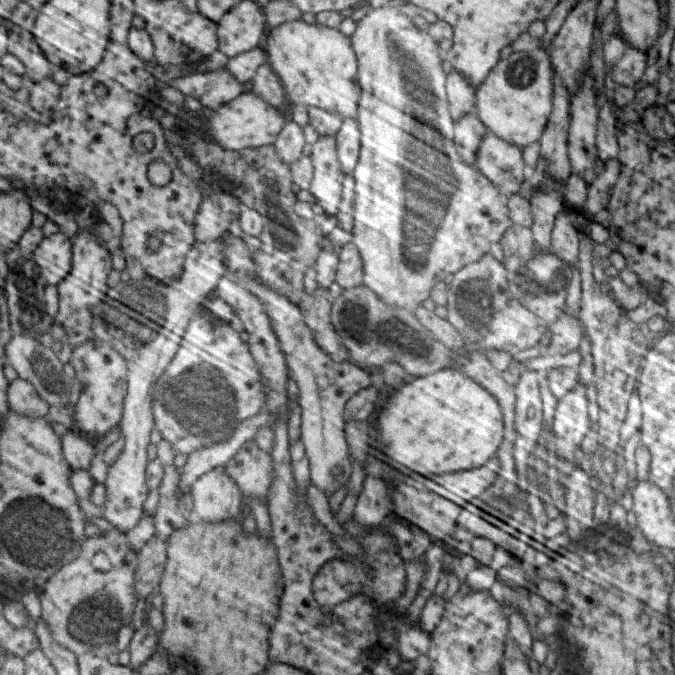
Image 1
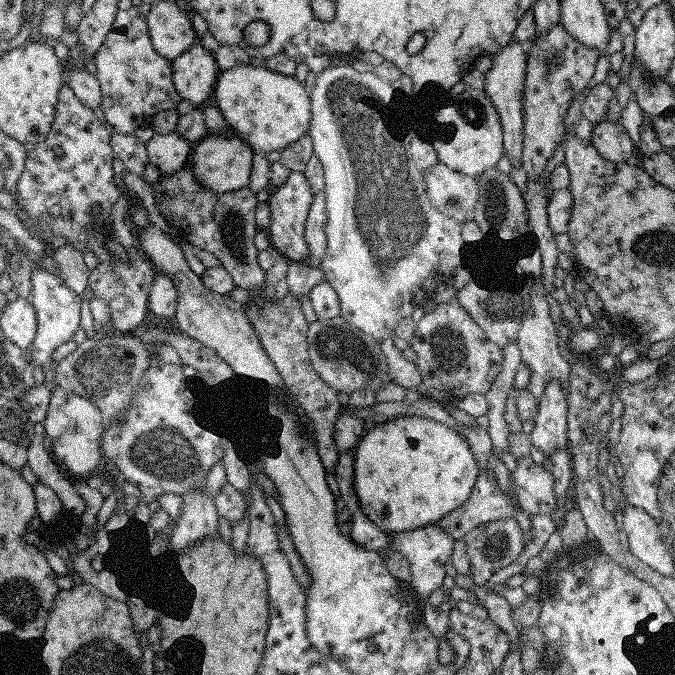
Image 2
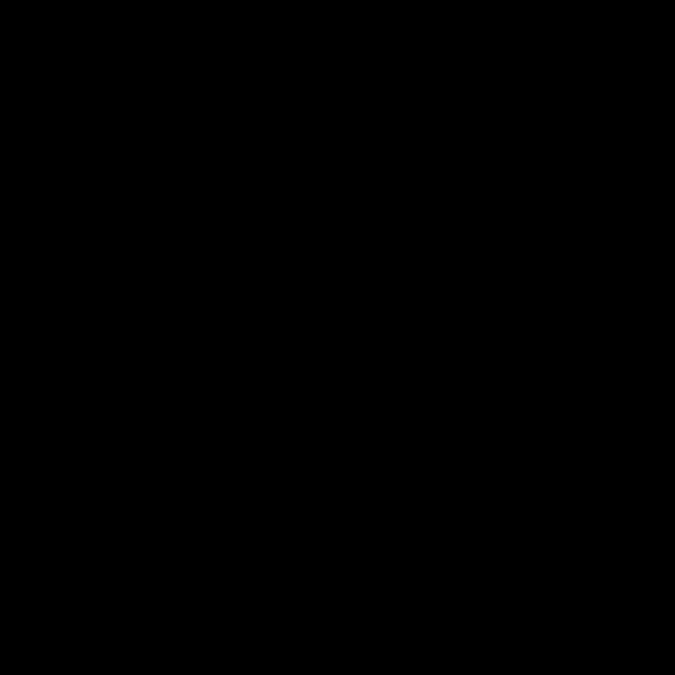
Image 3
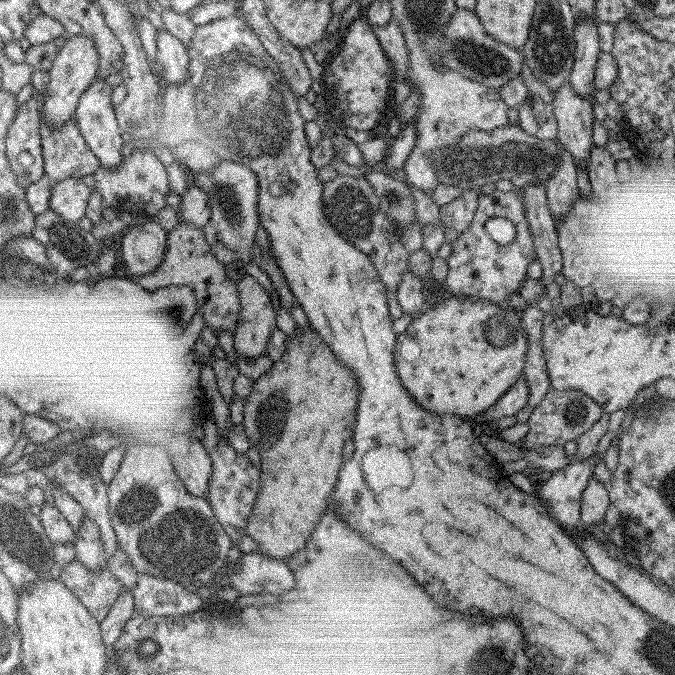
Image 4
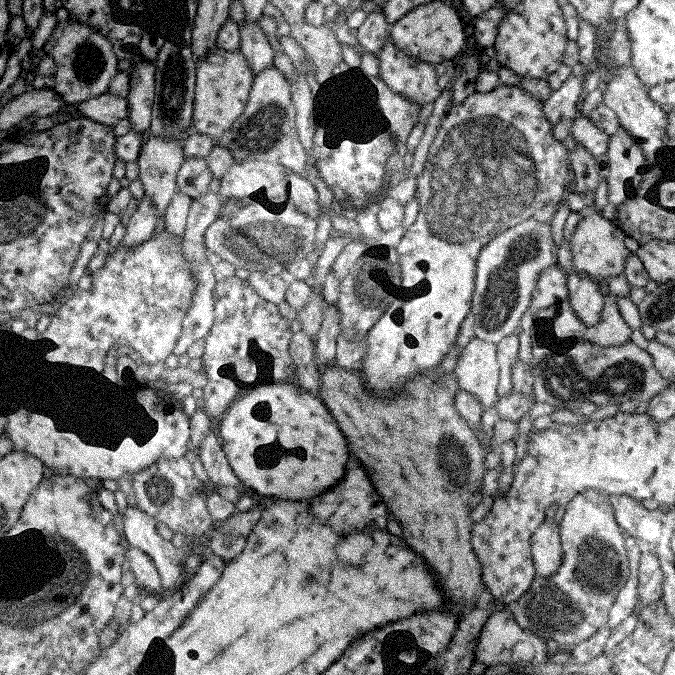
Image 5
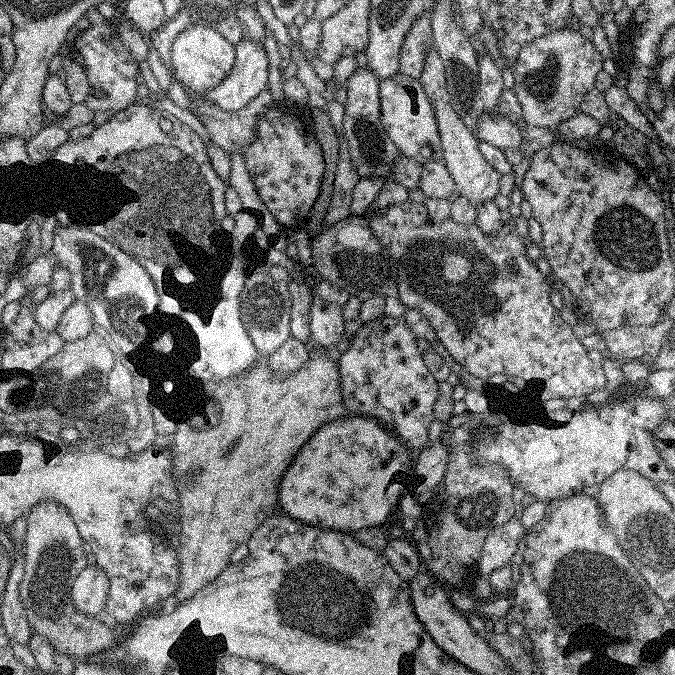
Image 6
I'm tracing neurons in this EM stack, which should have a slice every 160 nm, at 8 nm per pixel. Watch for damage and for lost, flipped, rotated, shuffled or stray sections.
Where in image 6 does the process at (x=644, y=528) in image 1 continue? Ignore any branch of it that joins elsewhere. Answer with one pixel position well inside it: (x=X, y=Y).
(x=647, y=528)

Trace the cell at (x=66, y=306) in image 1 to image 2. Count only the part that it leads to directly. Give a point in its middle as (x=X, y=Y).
(x=58, y=308)

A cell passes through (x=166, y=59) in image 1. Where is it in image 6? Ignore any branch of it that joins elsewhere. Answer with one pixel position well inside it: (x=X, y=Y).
(x=110, y=67)

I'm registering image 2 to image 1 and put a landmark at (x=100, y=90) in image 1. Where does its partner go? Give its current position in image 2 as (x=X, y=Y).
(x=58, y=152)

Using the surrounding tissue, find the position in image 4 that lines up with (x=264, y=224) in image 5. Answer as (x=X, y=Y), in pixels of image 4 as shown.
(x=466, y=145)

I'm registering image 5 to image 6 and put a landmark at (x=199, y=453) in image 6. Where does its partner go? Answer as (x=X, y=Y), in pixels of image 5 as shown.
(x=435, y=427)

